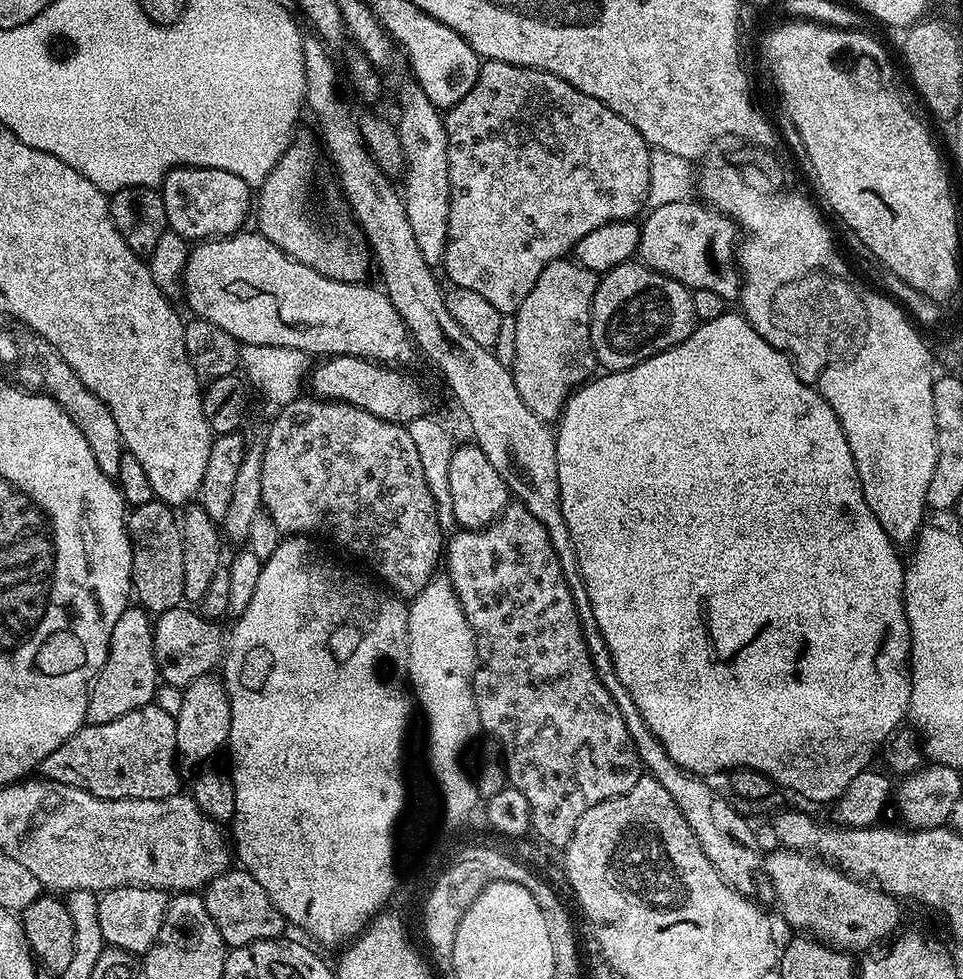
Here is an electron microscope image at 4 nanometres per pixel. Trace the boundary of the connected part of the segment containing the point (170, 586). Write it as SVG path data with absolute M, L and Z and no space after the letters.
M153 499L127 517L131 538L131 580L137 603L150 614L179 607L184 600L181 525L175 509Z

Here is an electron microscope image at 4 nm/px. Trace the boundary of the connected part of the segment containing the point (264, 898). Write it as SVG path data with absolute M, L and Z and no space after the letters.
M236 866L218 874L203 889L202 895L206 910L210 910L210 918L214 918L214 926L218 926L218 934L222 934L229 949L285 935L286 921L283 914L278 906L274 906L274 902L270 902L270 894L266 894L266 890L262 890L262 886L258 886L258 882L243 867Z

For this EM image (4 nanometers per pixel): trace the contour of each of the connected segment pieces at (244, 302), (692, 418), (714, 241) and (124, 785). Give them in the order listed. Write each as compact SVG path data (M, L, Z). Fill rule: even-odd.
M241 230L233 234L233 236L222 236L197 243L189 251L188 262L183 274L182 296L188 299L188 308L192 311L191 315L193 317L214 322L214 326L222 326L222 330L226 330L226 334L230 334L241 345L257 344L258 347L297 348L297 350L311 354L313 357L316 355L316 358L360 356L363 360L375 360L377 364L387 364L389 366L395 364L404 366L404 363L411 358L412 352L414 353L414 341L408 331L408 327L402 322L398 310L394 310L390 298L383 290L379 287L371 288L371 283L368 282L351 284L350 282L338 282L337 280L326 278L322 274L310 270L302 262L290 258L282 250L278 250L278 246L274 246L274 242L270 242L270 238L266 238L259 230L248 231Z
M725 311L724 315L705 320L686 338L682 343L675 344L665 352L654 354L638 366L630 366L621 372L608 372L597 375L587 384L573 392L566 402L564 413L560 415L558 427L555 429L556 437L556 461L558 462L558 486L560 487L560 501L562 502L562 514L566 518L566 526L570 526L570 538L574 544L578 566L582 574L582 582L586 586L586 594L590 606L594 610L594 618L598 622L598 630L610 650L610 658L614 662L614 670L626 686L630 698L634 698L634 706L638 708L638 714L650 726L654 738L666 746L666 754L674 758L674 762L680 768L685 768L693 776L712 778L715 772L727 773L733 768L749 768L766 774L772 780L773 785L784 788L793 788L800 796L813 800L816 804L835 802L842 793L850 786L850 782L862 774L872 764L876 751L883 749L889 743L890 737L905 723L910 702L910 690L912 689L912 677L910 675L910 649L912 635L908 629L906 618L906 606L904 605L904 570L905 561L900 560L897 545L882 530L878 518L866 506L864 491L858 478L858 470L854 466L854 454L850 454L850 446L846 442L846 434L828 405L820 395L806 382L802 382L796 373L796 366L789 360L785 352L779 352L758 330L754 330L744 319L743 315L735 311Z
M689 198L666 202L643 217L636 247L639 263L674 278L689 290L701 288L722 294L725 302L739 297L741 274L738 267L738 229L722 212ZM645 219L645 220L644 220Z
M153 702L114 718L114 722L85 723L42 761L38 772L43 779L78 786L98 798L161 800L181 791L176 762L176 717Z

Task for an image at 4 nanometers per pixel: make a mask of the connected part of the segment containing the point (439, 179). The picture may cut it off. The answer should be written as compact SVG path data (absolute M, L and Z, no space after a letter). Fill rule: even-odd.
M407 82L400 88L400 120L396 133L404 155L402 199L406 218L410 218L410 231L418 241L422 258L433 266L444 259L448 245L448 219L450 218L450 162L448 161L448 135L444 129L441 109L426 98L419 84Z

